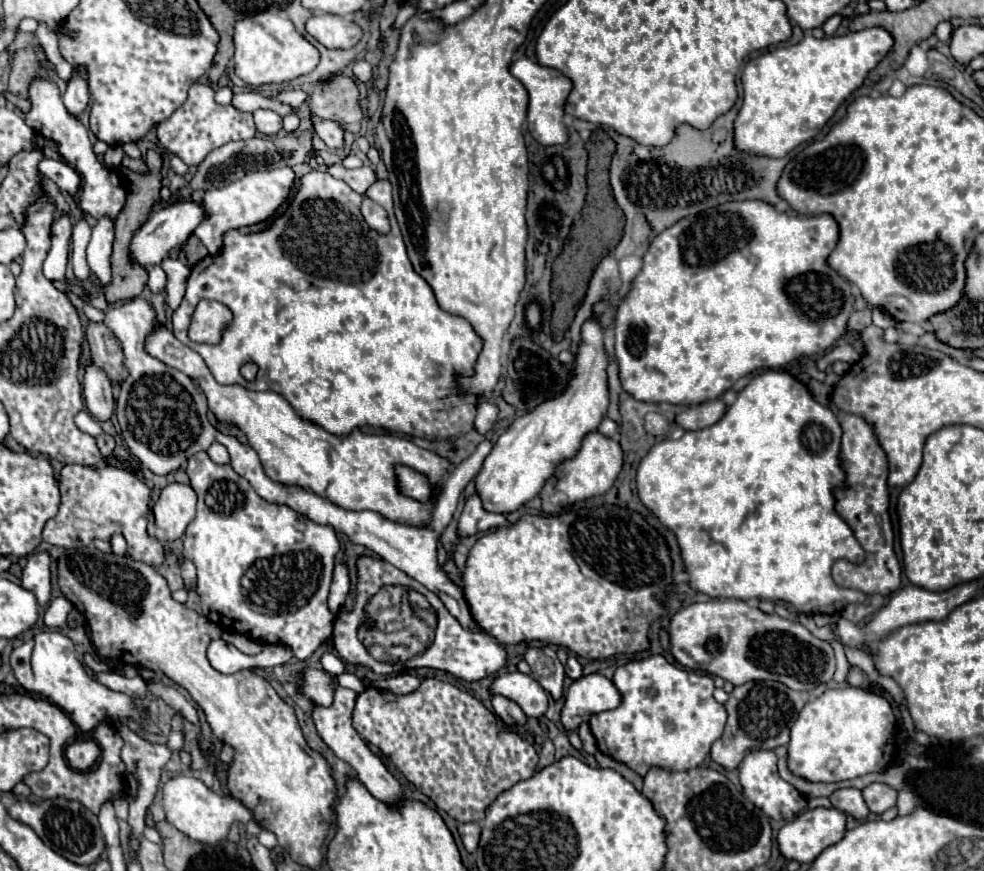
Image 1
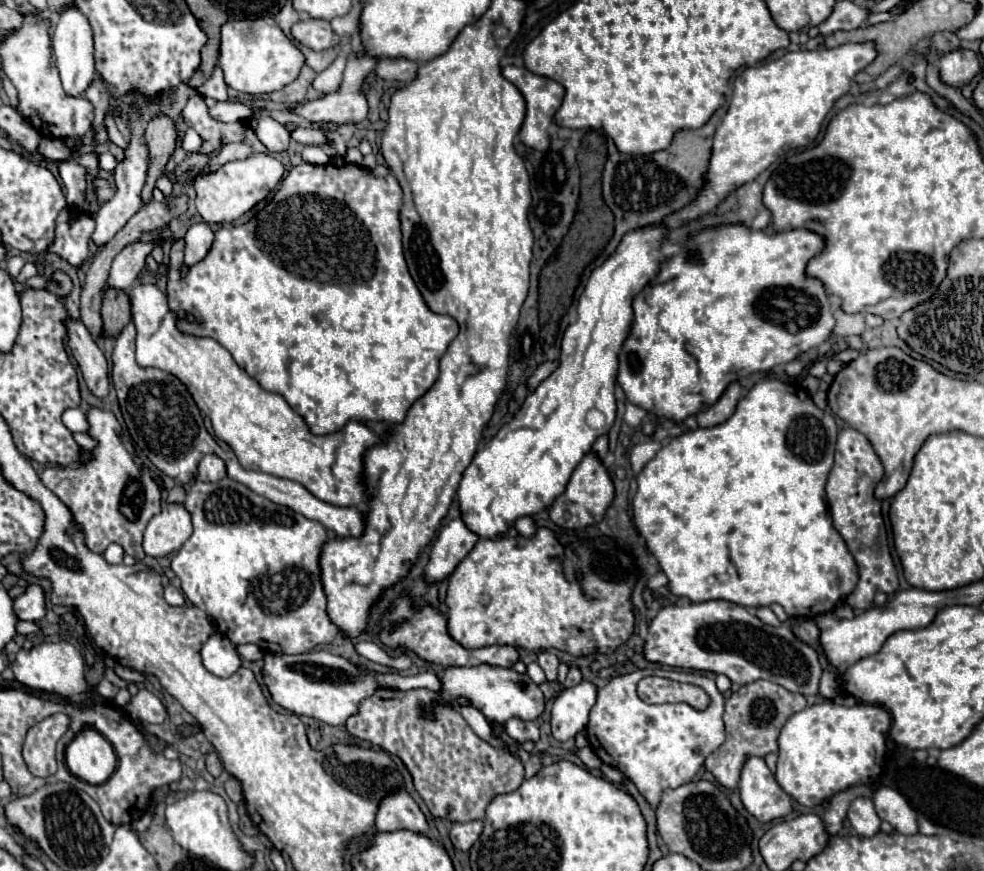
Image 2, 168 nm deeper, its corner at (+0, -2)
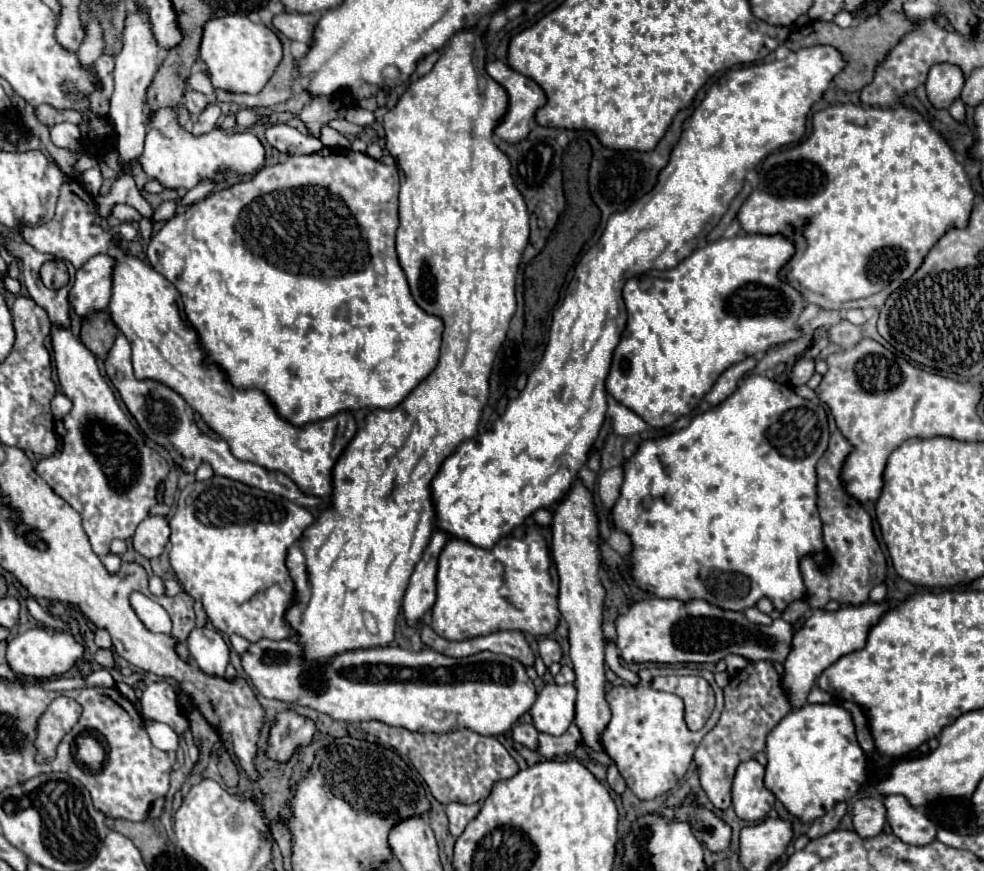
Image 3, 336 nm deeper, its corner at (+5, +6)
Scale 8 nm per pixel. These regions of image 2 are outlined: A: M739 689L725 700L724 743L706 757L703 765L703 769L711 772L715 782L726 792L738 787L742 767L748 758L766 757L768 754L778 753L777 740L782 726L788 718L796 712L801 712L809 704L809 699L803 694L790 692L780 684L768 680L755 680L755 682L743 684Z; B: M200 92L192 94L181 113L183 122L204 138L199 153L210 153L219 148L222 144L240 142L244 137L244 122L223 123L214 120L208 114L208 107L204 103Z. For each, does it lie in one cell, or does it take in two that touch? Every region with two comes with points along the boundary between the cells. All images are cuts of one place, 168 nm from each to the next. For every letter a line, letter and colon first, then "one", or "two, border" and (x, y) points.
A: one
B: one

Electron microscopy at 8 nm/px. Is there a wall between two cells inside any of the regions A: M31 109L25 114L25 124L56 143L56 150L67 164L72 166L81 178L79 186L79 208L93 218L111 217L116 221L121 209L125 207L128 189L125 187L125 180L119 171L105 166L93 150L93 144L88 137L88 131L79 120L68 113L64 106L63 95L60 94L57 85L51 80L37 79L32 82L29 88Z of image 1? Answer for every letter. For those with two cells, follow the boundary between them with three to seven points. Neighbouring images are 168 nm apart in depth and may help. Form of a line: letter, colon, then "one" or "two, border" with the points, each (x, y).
A: one

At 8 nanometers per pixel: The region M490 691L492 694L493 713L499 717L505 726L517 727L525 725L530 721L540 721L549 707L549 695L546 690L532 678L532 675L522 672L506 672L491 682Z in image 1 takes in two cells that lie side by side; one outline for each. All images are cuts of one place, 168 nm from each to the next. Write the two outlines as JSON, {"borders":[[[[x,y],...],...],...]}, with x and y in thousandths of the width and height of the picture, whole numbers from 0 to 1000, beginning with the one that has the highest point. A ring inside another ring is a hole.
{"borders":[[[[514,772],[499,783],[500,798],[513,799],[528,811],[537,827],[549,828],[558,812],[558,798],[555,792],[541,778],[530,772]]],[[[500,798],[501,819],[507,823],[513,834],[524,835],[520,831],[526,831],[525,835],[538,829],[537,823],[530,817],[524,806],[517,804],[513,799]]]]}

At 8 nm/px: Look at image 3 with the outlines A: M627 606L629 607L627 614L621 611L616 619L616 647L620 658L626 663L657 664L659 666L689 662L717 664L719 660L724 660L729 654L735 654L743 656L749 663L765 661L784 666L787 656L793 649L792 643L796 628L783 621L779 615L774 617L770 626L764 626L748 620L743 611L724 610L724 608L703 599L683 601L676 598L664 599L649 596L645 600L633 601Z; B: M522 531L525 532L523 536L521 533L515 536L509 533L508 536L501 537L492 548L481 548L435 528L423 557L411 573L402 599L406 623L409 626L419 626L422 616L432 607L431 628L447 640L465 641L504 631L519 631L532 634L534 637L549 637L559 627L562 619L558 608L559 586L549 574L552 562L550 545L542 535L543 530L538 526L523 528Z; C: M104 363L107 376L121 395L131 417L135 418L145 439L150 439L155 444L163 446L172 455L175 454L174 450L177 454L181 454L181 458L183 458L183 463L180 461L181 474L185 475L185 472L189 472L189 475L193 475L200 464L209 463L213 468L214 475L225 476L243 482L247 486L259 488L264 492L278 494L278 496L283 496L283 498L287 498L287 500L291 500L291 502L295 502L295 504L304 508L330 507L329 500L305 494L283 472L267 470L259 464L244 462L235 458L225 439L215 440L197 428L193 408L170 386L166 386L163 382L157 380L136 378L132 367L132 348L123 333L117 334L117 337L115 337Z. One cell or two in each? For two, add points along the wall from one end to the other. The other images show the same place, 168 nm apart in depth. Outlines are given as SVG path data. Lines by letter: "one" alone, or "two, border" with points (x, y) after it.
A: one
B: two, border (451, 536), (438, 555), (435, 598), (432, 607)
C: one

